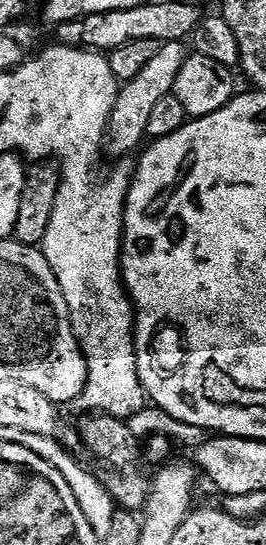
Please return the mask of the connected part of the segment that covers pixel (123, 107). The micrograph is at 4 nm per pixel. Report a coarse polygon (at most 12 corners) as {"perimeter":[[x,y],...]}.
{"perimeter":[[162,42],[137,79],[122,82],[105,149],[144,144],[150,112],[173,92],[189,55]]}

